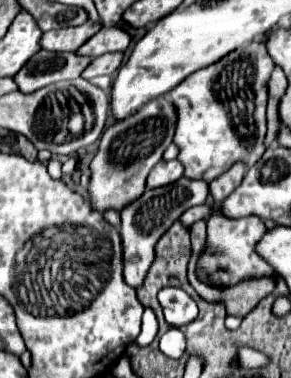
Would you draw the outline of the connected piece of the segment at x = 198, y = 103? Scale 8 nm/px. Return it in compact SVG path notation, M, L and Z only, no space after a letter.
M254 38L244 50L232 50L226 58L190 74L176 86L176 94L167 94L178 114L174 144L180 150L178 160L184 166L186 178L210 182L238 160L246 166L260 160L266 150L266 100L272 70L274 60L264 42Z

